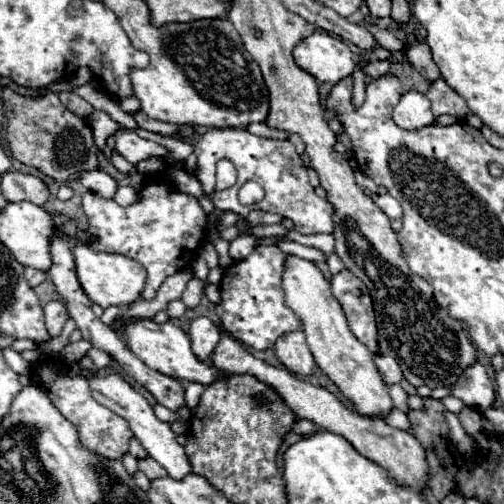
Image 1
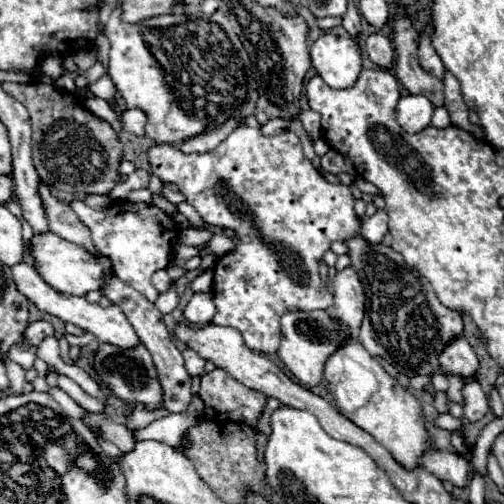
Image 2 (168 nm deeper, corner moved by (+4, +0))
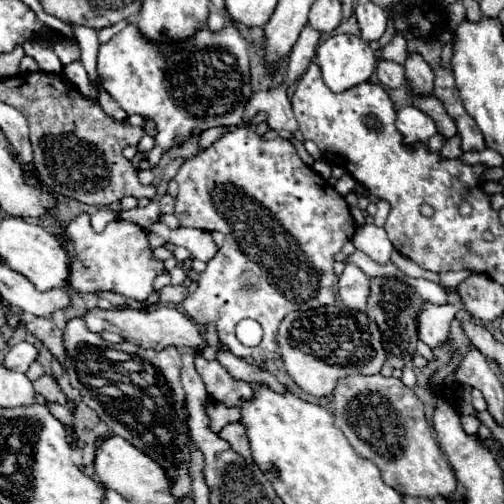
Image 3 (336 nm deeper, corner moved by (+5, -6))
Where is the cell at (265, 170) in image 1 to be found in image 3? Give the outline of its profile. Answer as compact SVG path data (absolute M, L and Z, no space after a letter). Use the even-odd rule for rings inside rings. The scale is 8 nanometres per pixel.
M246 125L226 133L206 151L186 161L176 173L176 181L180 185L180 193L176 197L174 215L180 219L180 225L214 229L226 235L224 245L206 263L196 289L184 299L182 307L186 315L202 327L212 323L220 341L238 357L256 361L278 359L280 345L276 341L276 331L284 315L300 311L300 307L316 309L336 301L332 271L334 255L356 231L346 199L298 157L290 141L282 137L262 139ZM242 319L254 319L262 325L264 337L260 345L246 347L236 339L236 325Z

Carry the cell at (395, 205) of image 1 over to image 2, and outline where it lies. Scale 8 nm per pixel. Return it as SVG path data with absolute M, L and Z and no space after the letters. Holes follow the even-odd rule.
M377 209L377 213L373 217L365 217L361 221L361 235L371 243L381 243L383 235L387 233L387 223L389 223L387 211Z

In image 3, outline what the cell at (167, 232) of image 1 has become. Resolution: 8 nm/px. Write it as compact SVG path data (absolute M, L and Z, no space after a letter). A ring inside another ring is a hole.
M80 213L66 229L64 233L68 235L68 249L72 253L72 273L68 275L68 291L76 291L76 293L104 293L104 291L114 291L120 295L126 295L130 299L136 301L144 301L152 291L152 281L156 275L162 273L162 263L154 261L150 257L150 245L146 239L144 229L140 229L134 223L126 223L126 221L110 221L106 225L106 229L102 233L96 233L90 225L90 217L86 213Z

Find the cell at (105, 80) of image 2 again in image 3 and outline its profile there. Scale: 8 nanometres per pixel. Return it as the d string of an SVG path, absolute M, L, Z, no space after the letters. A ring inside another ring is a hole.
M26 39L22 47L24 47L26 55L32 55L32 57L38 61L38 65L40 65L42 71L60 73L60 71L64 69L64 65L60 63L60 59L56 57L56 53L54 53L52 47L42 47L42 45L38 45L34 39Z

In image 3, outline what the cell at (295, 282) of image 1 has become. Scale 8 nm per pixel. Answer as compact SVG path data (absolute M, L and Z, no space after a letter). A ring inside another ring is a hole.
M352 375L344 377L338 381L334 393L332 393L332 405L334 405L334 417L336 417L336 427L346 435L354 451L362 457L372 461L380 471L382 479L386 485L396 489L404 497L426 497L434 499L436 495L444 497L448 503L456 501L456 477L446 461L446 457L440 451L440 445L436 443L434 431L428 425L424 417L424 405L422 401L414 395L410 387L406 387L400 379L394 377L382 377L378 375Z

